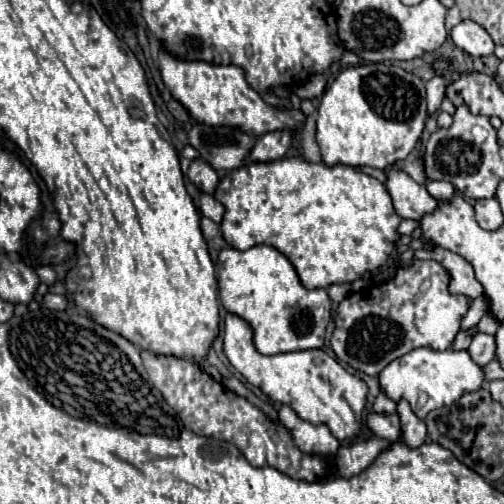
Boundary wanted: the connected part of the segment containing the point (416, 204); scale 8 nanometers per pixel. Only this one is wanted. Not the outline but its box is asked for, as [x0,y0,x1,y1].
[386,168,438,220]

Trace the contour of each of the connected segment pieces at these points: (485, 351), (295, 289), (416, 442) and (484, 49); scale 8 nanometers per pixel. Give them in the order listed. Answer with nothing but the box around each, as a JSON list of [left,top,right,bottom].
[[468,334,496,366],[218,244,332,354],[396,400,426,448],[450,20,494,58]]

